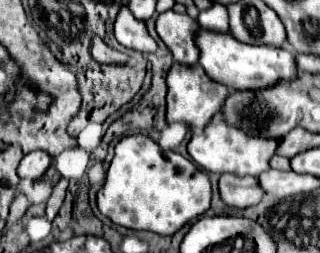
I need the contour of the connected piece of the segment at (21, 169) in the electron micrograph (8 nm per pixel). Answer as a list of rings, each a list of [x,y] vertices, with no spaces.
[[[34,150],[34,152],[30,152],[28,156],[22,158],[22,162],[18,166],[18,176],[38,180],[38,178],[42,178],[46,174],[50,164],[52,164],[52,156],[48,152]]]

